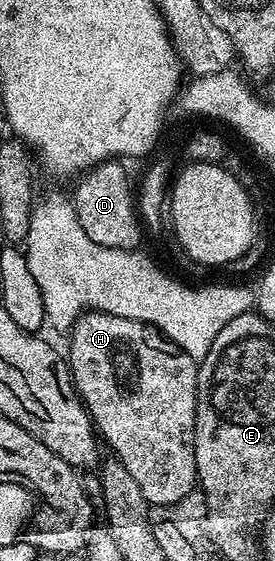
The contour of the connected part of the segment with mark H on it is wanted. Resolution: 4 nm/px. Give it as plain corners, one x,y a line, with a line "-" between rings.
88,310
80,314
79,319
69,331
69,337
71,337
71,351
66,351
65,358
69,363
71,381
75,393
79,395
83,405
86,406
87,413
91,415
98,437
105,443
106,449
108,446
112,450
110,453
125,466
126,471
133,476
134,480
137,480
142,495
152,507
171,505
171,507
174,507
176,504
182,503
188,497
186,494
191,489
194,491
197,486
197,475
195,473
195,405
197,404
197,388
199,387
199,367
196,359
190,358
177,343
170,342
154,326
148,326
146,322
138,322
125,316
106,314
103,310

